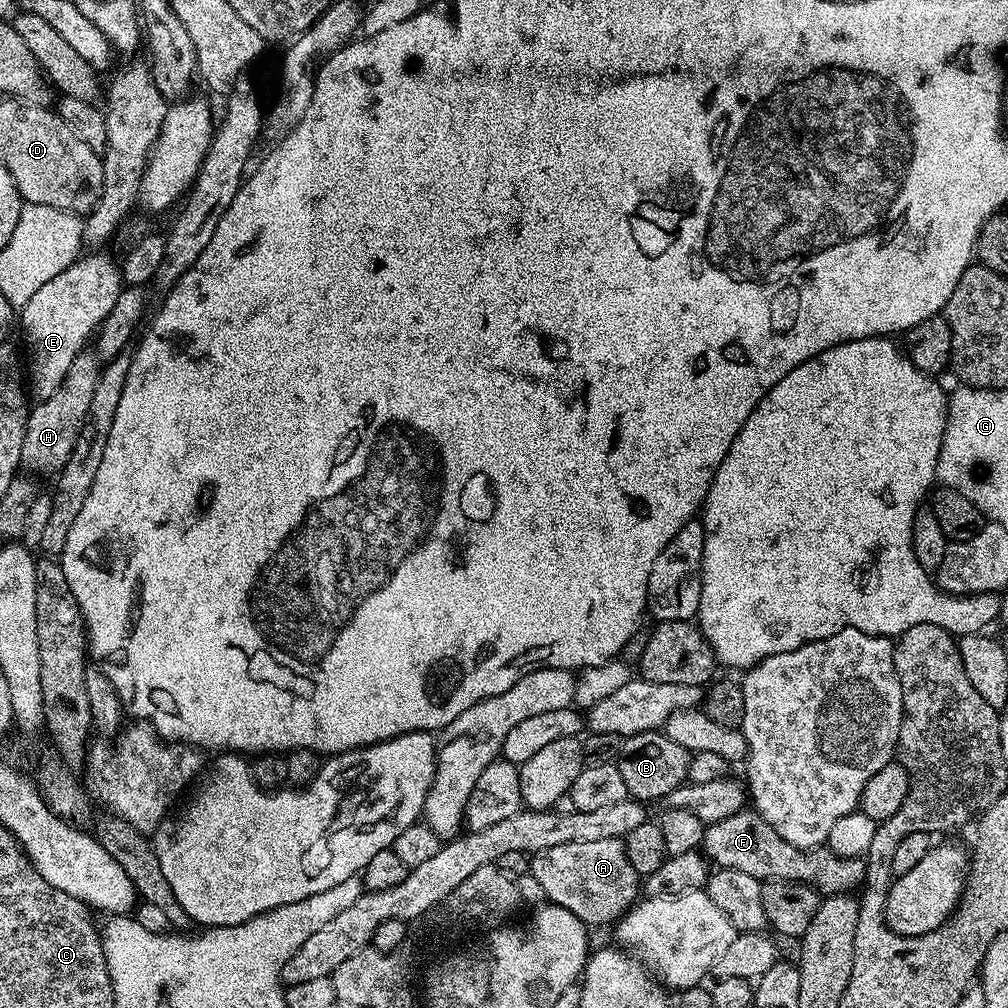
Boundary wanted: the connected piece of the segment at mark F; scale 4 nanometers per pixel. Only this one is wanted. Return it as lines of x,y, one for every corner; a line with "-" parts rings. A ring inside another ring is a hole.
741,810
714,822
703,829
702,852
716,868
733,868
750,874
750,878
761,882
789,880
799,884
809,884
821,897
851,893
865,883
864,860
861,857
842,858
835,856
829,848
795,848
786,842
754,810
-
857,887
857,888
856,888
-
856,888
856,889
852,889

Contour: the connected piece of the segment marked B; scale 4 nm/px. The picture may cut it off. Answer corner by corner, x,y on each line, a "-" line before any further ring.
663,731
643,732
623,737
620,753
614,761
622,782
626,782
629,797
641,802
663,801
669,794
688,780
688,767
692,756
678,742
664,735

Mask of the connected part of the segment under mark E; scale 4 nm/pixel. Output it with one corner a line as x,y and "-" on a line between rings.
86,254
46,282
26,302
19,311
18,326
22,328
28,350
30,364
27,360
26,378
33,401
45,401
58,390
74,358
85,349
86,339
93,337
113,310
123,287
123,273
117,261
115,264
104,254

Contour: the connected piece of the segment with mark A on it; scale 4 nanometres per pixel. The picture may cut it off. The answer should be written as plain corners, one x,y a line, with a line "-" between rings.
602,838
599,842
550,846
531,857
530,874
551,903
570,910
570,914
589,926
619,921
637,903
636,891
639,893
642,888
641,877
630,866
630,858
626,858
623,839

